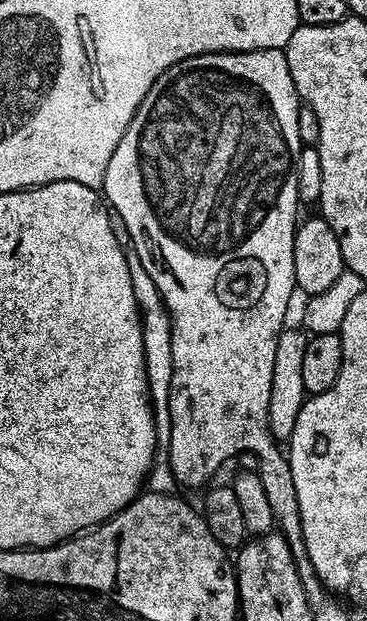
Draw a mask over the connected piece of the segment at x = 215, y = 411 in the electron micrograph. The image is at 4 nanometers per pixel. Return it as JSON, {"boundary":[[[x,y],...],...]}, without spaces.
{"boundary":[[[269,48],[268,50],[252,50],[251,52],[205,52],[199,56],[193,56],[187,60],[176,62],[171,68],[164,70],[164,74],[160,74],[160,78],[156,78],[156,82],[152,86],[152,90],[148,90],[144,102],[140,102],[140,106],[136,110],[136,114],[132,118],[128,130],[124,130],[124,138],[120,138],[120,146],[116,146],[116,154],[112,154],[112,162],[108,162],[108,170],[106,171],[106,177],[102,183],[101,191],[104,193],[105,203],[112,209],[113,215],[117,217],[120,224],[120,219],[122,219],[122,224],[126,227],[127,234],[130,235],[129,247],[140,258],[141,264],[144,265],[144,270],[148,270],[148,274],[152,277],[152,282],[156,282],[156,290],[161,294],[162,300],[166,304],[166,311],[170,314],[170,329],[172,330],[172,386],[170,387],[170,397],[168,398],[168,406],[170,407],[170,427],[168,429],[168,435],[170,435],[170,453],[168,453],[168,459],[175,481],[177,481],[181,487],[183,484],[186,488],[198,488],[201,484],[206,483],[206,485],[209,485],[211,483],[211,481],[209,482],[210,476],[217,474],[218,467],[220,467],[225,460],[233,461],[241,452],[256,454],[260,475],[264,482],[264,490],[268,494],[268,502],[274,511],[274,519],[277,527],[280,529],[283,538],[288,542],[294,561],[297,562],[297,564],[307,564],[310,558],[308,556],[308,550],[306,549],[306,543],[304,542],[304,526],[300,520],[300,498],[296,498],[296,485],[292,479],[290,457],[283,449],[282,452],[278,449],[281,448],[279,441],[275,440],[273,434],[270,433],[270,423],[268,422],[268,398],[272,394],[272,366],[276,366],[276,342],[284,325],[287,323],[286,311],[290,308],[290,299],[296,296],[294,271],[292,270],[292,246],[294,245],[294,230],[300,223],[300,215],[298,216],[298,208],[300,209],[300,201],[298,198],[298,159],[302,153],[303,144],[300,140],[299,123],[297,122],[299,107],[300,97],[296,86],[292,82],[292,70],[288,70],[288,58],[283,49]]]}

